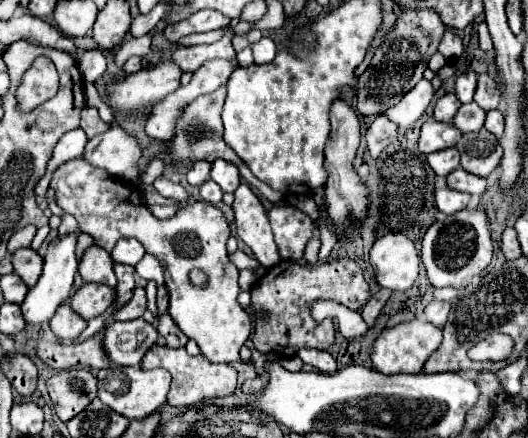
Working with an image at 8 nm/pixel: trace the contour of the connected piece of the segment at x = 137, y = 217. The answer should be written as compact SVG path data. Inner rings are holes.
M81 158L63 164L53 174L51 188L57 194L57 204L67 214L77 218L79 232L91 234L97 246L111 252L119 238L135 238L143 244L145 252L159 258L167 276L169 314L175 324L197 342L207 360L227 364L241 360L239 350L251 334L251 316L237 302L239 270L227 258L225 244L231 232L223 212L217 206L195 202L177 210L177 214L169 220L157 220L141 202L139 192L135 192L127 182L109 180L105 170L93 168ZM193 268L205 272L205 286L191 284L189 272Z

